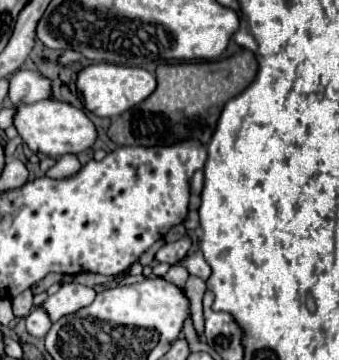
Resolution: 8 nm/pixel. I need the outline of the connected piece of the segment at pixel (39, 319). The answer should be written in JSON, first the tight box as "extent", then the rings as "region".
{"extent":[26,307,52,337],"region":[[[42,307],[32,309],[32,313],[26,317],[26,329],[34,337],[44,337],[50,331],[50,327],[52,327],[52,321]]]}

